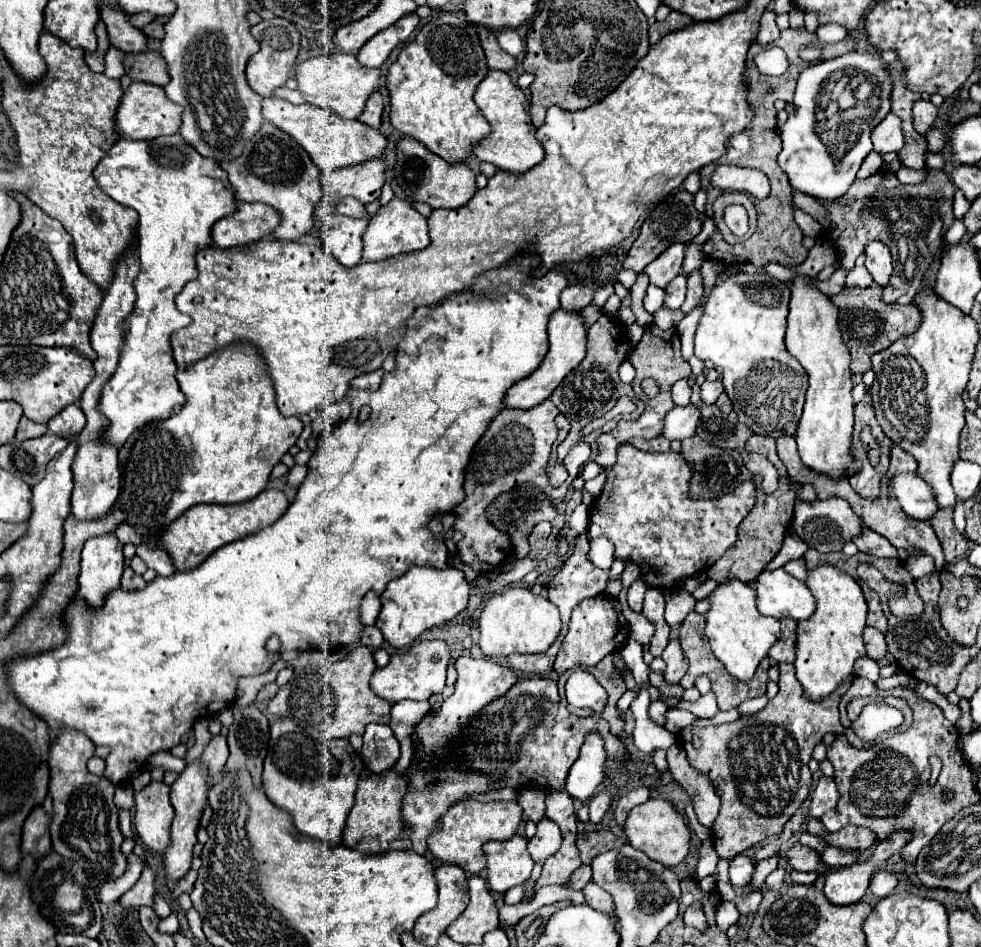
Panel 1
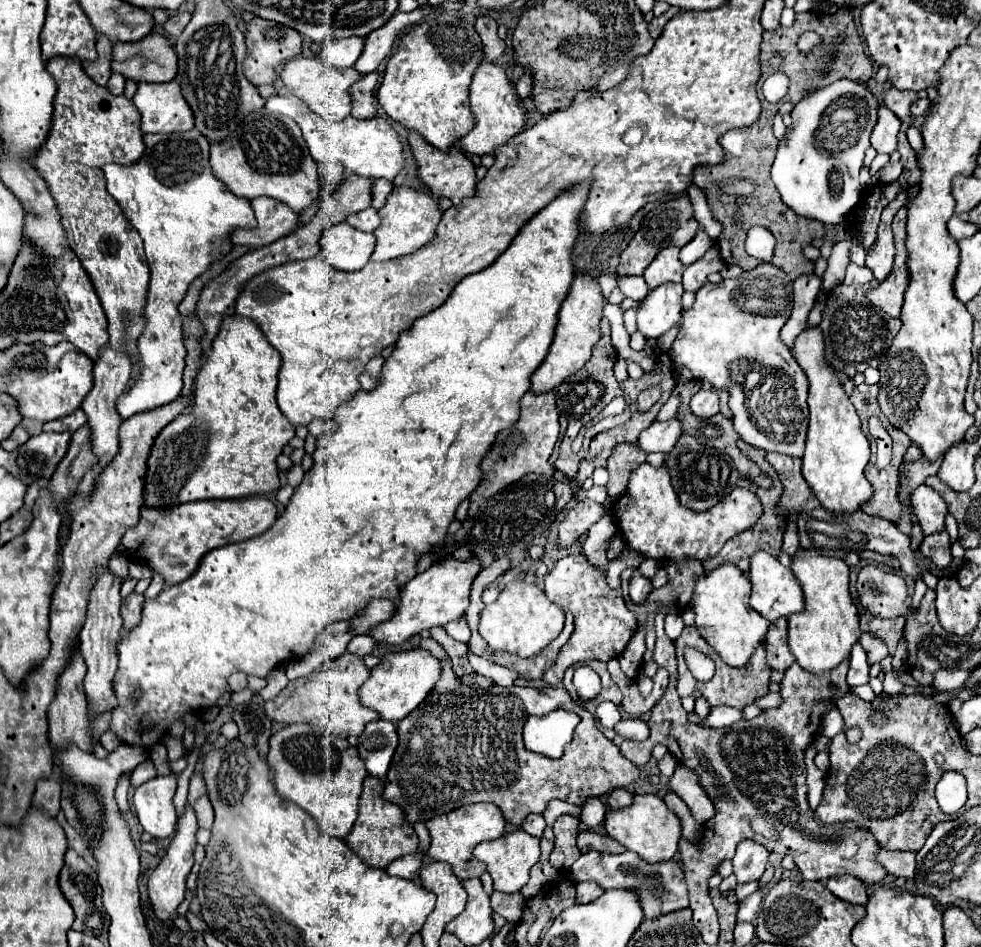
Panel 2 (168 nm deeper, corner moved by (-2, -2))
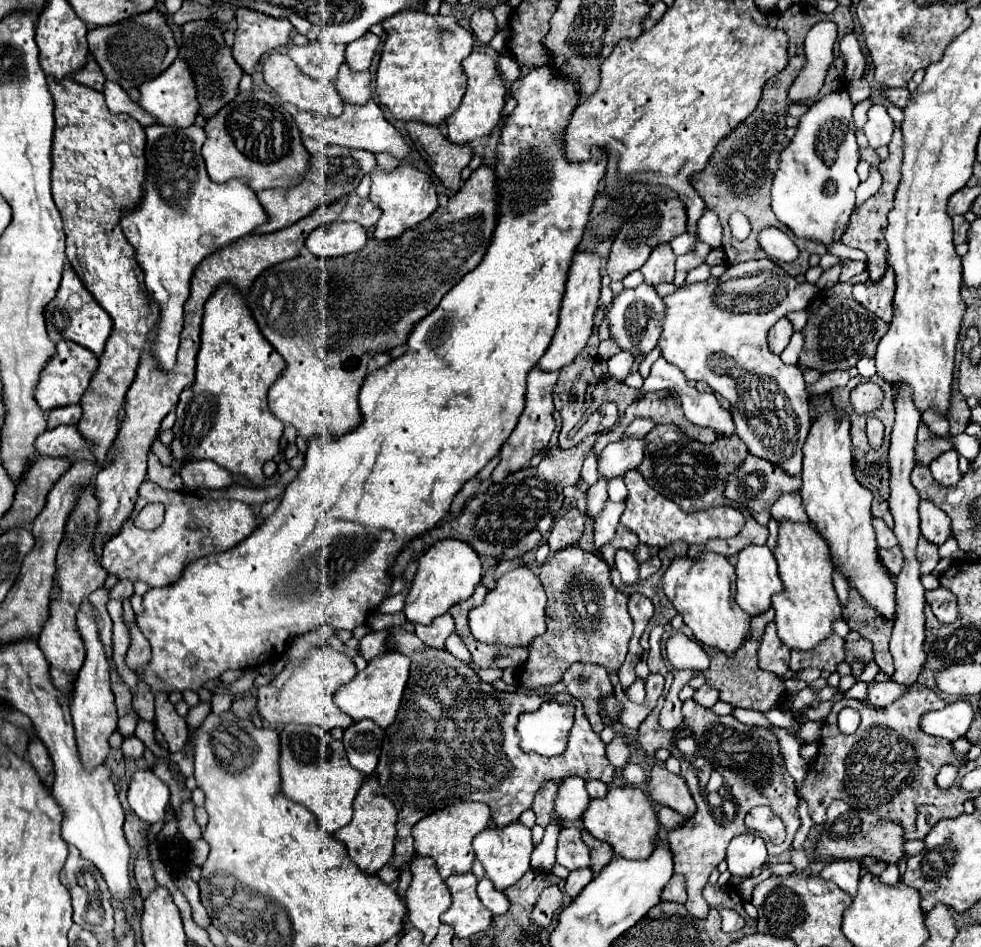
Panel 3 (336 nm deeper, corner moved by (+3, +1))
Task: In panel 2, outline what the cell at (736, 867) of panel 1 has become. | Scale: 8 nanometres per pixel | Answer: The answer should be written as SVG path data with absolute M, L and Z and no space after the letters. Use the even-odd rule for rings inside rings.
M743 840L737 846L737 852L733 856L733 870L737 876L739 884L759 880L761 874L765 872L769 852L765 846L753 842L753 840Z

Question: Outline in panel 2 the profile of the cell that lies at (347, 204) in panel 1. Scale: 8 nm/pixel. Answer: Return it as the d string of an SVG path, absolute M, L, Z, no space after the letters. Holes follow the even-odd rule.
M367 208L367 210L355 212L353 216L349 216L347 224L351 224L357 230L363 230L363 232L373 232L379 226L379 214L375 208Z

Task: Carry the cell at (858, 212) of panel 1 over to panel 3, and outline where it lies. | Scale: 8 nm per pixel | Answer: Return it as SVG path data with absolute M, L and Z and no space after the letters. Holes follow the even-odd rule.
M888 269L882 281L866 281L854 285L854 299L872 311L882 321L890 323L892 319L892 299L894 299L894 271Z

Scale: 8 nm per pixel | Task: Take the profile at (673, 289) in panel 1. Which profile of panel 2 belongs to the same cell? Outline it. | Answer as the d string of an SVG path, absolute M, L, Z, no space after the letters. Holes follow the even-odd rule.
M667 282L647 294L637 314L637 328L647 338L659 338L681 320L681 296L683 286L679 282Z

